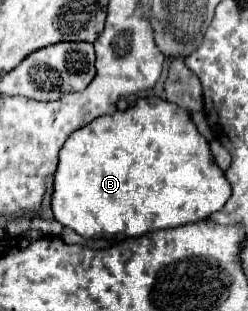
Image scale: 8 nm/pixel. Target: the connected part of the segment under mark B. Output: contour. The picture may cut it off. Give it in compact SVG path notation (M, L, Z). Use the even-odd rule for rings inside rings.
M149 96L139 98L127 112L101 116L73 132L73 138L67 138L59 154L51 206L59 224L86 240L111 239L121 234L125 239L205 220L209 214L221 210L229 196L231 186L217 166L207 140L191 122L189 112L167 100Z

